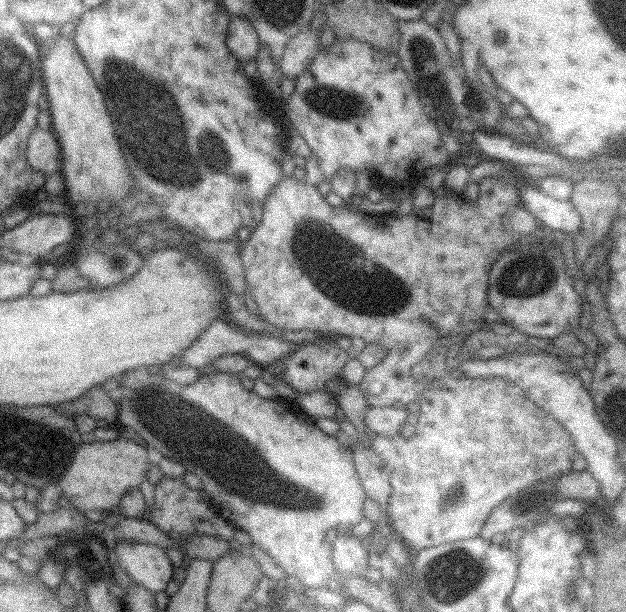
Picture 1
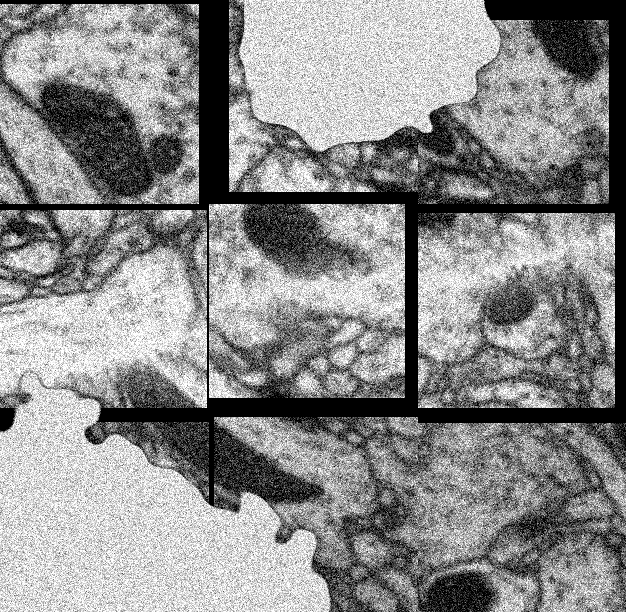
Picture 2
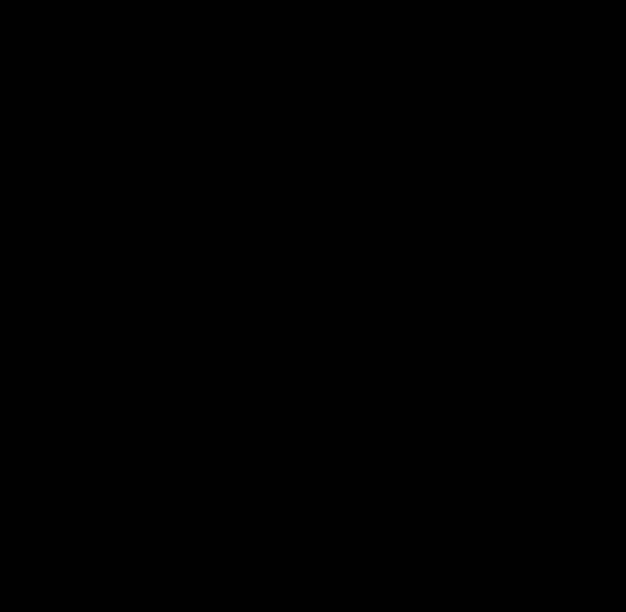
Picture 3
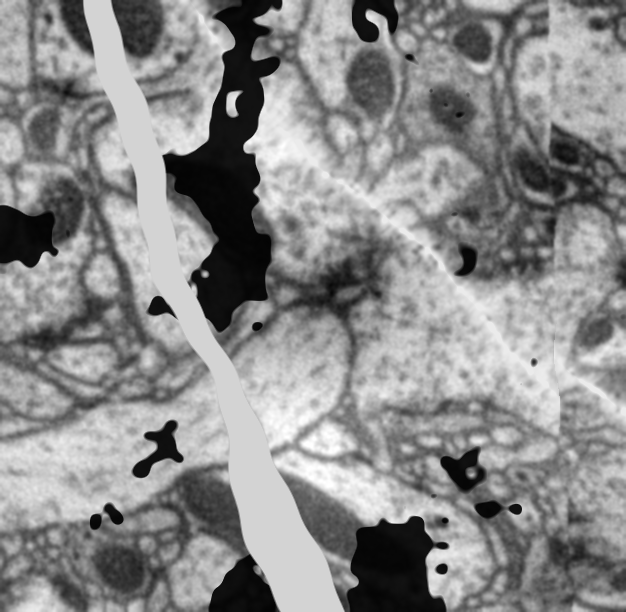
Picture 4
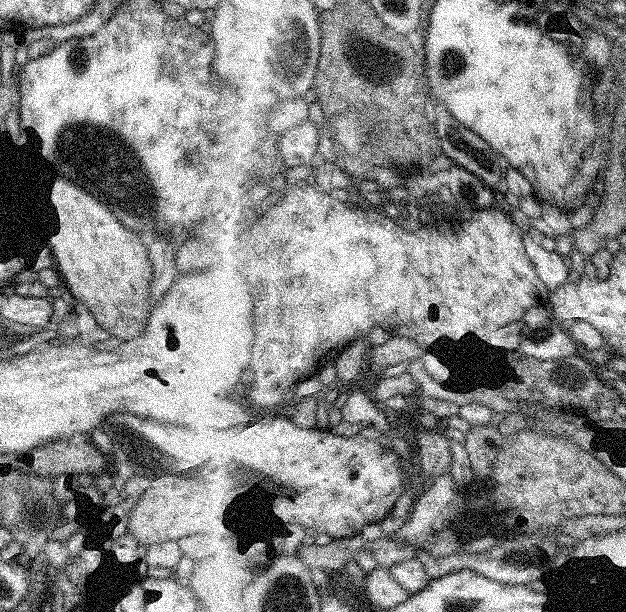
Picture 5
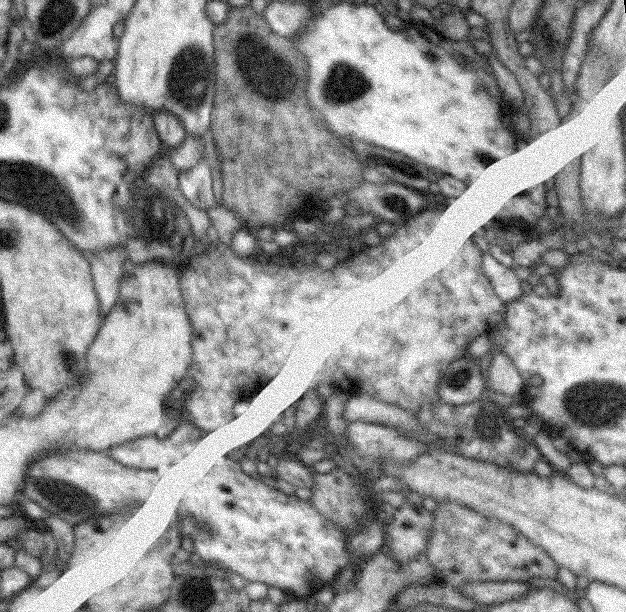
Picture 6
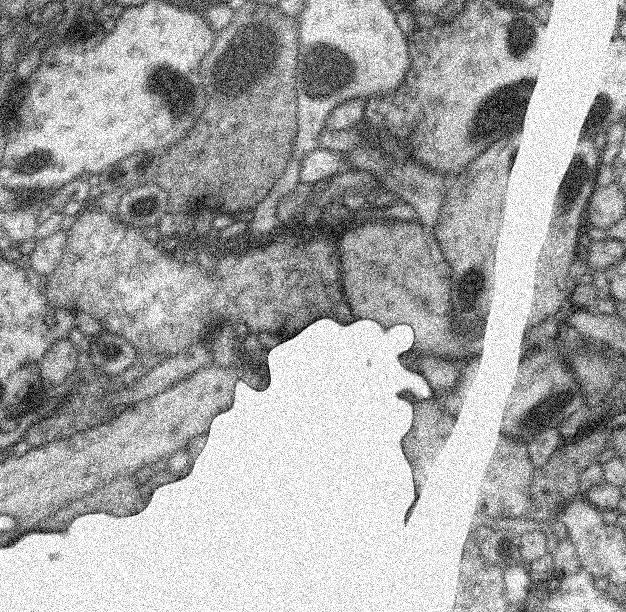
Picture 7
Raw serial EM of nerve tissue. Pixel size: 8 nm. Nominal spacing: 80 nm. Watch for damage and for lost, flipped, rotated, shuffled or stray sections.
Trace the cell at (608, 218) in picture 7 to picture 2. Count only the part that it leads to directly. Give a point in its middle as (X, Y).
(10, 190)

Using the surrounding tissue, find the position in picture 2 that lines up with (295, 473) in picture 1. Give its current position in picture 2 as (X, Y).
(304, 471)

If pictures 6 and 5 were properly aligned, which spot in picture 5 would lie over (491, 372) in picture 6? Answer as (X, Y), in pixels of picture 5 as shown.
(570, 335)

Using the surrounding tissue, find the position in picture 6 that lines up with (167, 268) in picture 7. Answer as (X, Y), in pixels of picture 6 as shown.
(370, 271)

